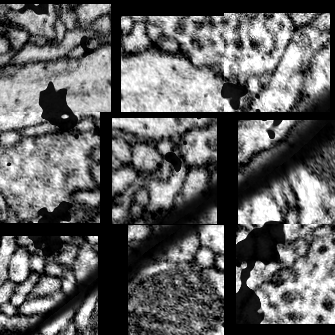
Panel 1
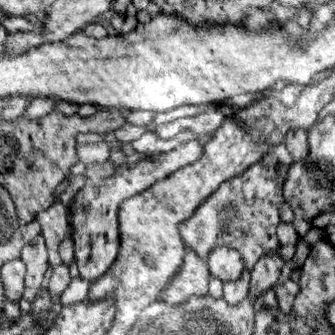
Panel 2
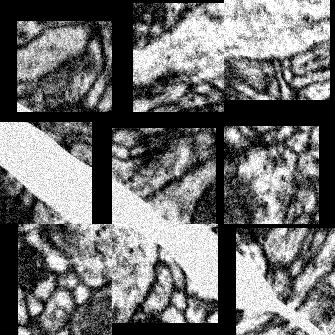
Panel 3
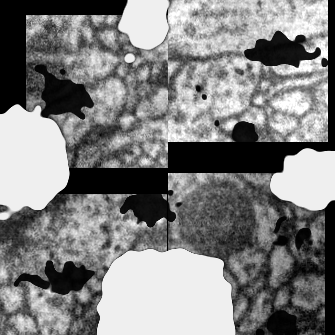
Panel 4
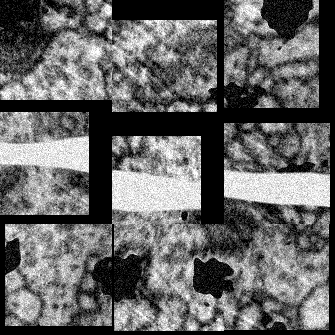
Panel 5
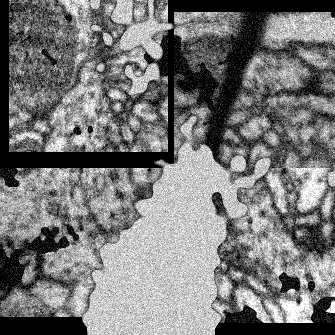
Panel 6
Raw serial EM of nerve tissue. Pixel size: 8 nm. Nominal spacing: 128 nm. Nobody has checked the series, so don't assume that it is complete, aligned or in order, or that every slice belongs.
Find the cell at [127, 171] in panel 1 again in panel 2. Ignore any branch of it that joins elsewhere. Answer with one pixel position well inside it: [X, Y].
[93, 214]

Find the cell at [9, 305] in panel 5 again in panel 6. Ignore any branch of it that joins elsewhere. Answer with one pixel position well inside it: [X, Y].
[50, 292]

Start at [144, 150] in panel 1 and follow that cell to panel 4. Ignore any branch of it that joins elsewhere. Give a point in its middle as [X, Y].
[153, 149]

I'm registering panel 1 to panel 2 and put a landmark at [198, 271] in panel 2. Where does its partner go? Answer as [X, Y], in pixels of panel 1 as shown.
[187, 248]

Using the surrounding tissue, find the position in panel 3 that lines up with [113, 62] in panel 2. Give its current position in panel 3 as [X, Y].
[144, 48]

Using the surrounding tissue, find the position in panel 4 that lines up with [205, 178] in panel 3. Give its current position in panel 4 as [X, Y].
[187, 186]

